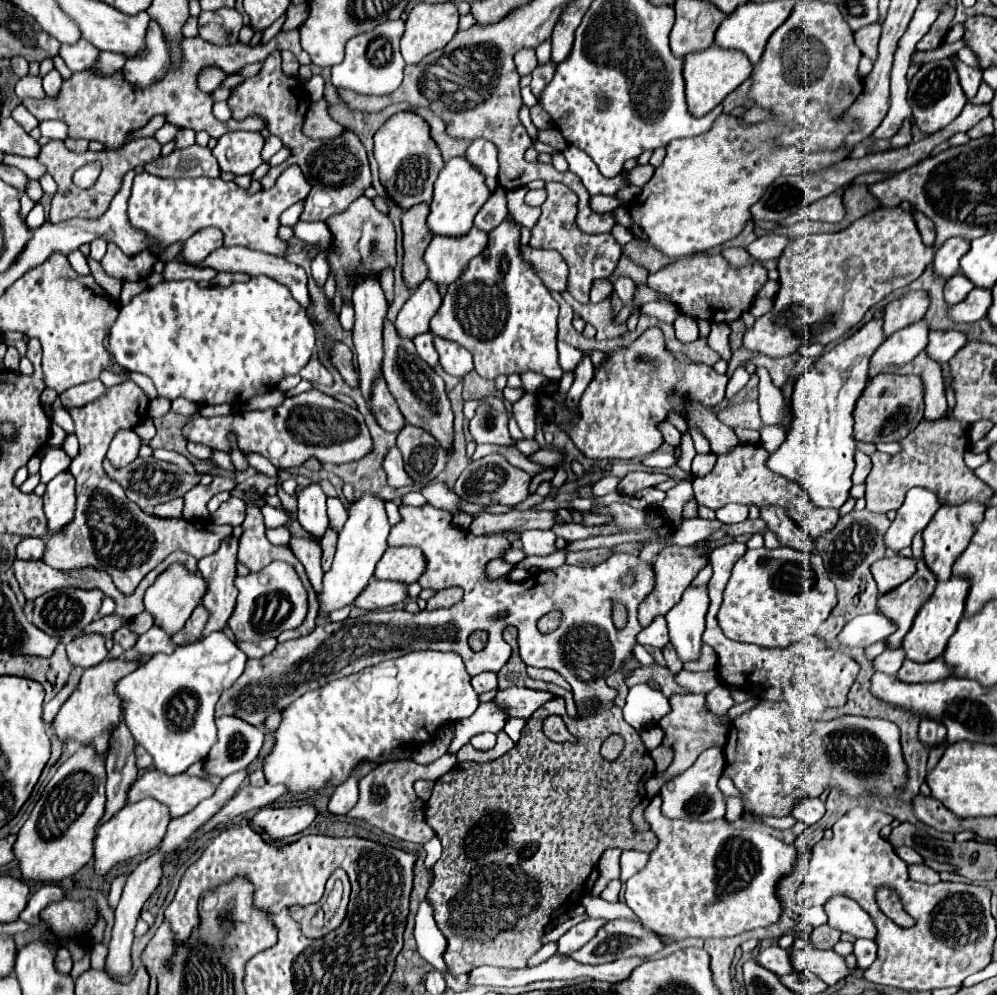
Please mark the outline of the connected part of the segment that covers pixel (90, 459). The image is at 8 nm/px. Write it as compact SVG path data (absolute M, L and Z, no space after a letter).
M123 381L111 387L103 397L87 403L85 407L71 409L75 423L75 435L79 439L79 455L73 457L69 471L77 479L77 509L75 519L67 523L63 535L47 537L47 551L43 561L59 571L73 571L79 567L97 567L107 571L117 589L125 595L133 593L139 581L155 569L169 553L181 549L185 553L199 553L207 557L219 549L221 539L231 533L231 525L217 525L213 521L187 521L179 519L159 519L157 515L141 511L137 503L131 503L109 475L105 475L103 459L107 455L109 443L115 433L123 427L135 427L147 415L147 395L133 381Z

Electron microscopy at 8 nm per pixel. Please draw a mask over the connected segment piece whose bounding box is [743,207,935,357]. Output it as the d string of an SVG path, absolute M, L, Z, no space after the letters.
M901 207L877 209L873 213L867 213L865 217L857 219L839 233L801 237L783 251L777 267L780 289L775 295L773 309L767 315L755 319L753 327L745 331L743 347L769 357L787 357L799 351L801 345L827 345L845 335L853 325L857 325L863 319L863 315L889 293L913 283L925 271L925 267L933 263L933 259L933 247L927 247L921 241L919 229L911 213L903 211Z

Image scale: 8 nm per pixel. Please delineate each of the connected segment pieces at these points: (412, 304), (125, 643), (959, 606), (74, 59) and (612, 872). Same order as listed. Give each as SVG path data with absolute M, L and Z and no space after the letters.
M425 279L425 283L421 283L411 293L411 297L405 301L403 309L395 319L395 329L399 337L413 339L421 333L427 333L429 321L439 311L439 307L441 307L441 295L437 291L437 285Z
M121 627L119 631L115 631L115 635L111 635L113 637L113 641L115 643L119 643L125 651L127 649L131 649L133 645L135 645L135 641L137 641L137 635L135 633L131 633L127 627Z
M951 577L945 583L937 583L933 597L929 599L929 603L923 605L923 609L917 613L911 631L907 633L907 637L903 639L903 649L905 649L905 657L915 661L915 663L927 663L937 659L939 655L943 655L945 645L949 641L949 637L955 633L957 623L963 617L963 609L965 609L965 597L967 597L967 589L969 583L961 577Z
M79 39L79 43L73 45L61 45L59 55L63 57L63 61L67 63L67 67L71 71L85 71L91 69L93 63L99 57L99 49L93 43L87 43L87 39Z
M609 849L609 851L603 853L603 857L601 857L601 861L599 861L599 879L595 881L595 885L593 885L593 889L591 889L591 895L593 895L593 897L599 897L601 891L607 887L609 881L621 877L619 857L621 857L621 851L619 851L619 849Z

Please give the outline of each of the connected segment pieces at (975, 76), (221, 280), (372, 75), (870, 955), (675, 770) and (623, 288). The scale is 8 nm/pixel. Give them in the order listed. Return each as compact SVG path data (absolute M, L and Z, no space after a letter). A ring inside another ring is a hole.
M951 55L949 59L951 59L951 63L957 69L959 83L961 83L961 89L963 89L965 97L967 99L973 99L977 95L977 89L979 89L979 83L981 83L981 69L975 69L975 67L965 65L963 61L957 59L957 55Z
M217 273L217 277L209 285L227 287L227 285L233 285L237 281L247 281L247 279L249 279L249 275L243 275L243 273Z
M397 19L397 21L387 21L387 23L381 23L379 27L367 31L367 33L361 33L357 37L353 37L349 43L347 43L347 49L345 49L345 59L343 63L335 65L331 69L331 83L335 87L343 87L343 89L351 89L355 93L361 93L361 95L377 95L377 97L383 97L383 95L391 95L399 83L403 81L403 57L401 57L401 51L399 51L399 39L403 35L403 21ZM377 37L383 37L387 41L389 47L385 47L385 63L381 65L373 65L373 61L369 59L367 51L369 51L369 43Z
M857 939L853 955L857 957L857 967L865 971L875 961L875 957L877 957L875 941L871 941L871 939Z
M687 693L687 695L671 695L669 697L669 703L671 703L671 711L659 721L659 727L665 733L663 747L671 747L675 751L675 759L673 759L671 767L665 771L667 775L655 775L655 779L649 779L645 783L645 791L647 791L649 797L655 797L655 793L659 793L659 789L661 789L661 785L665 781L673 779L679 773L685 773L707 747L723 747L725 745L725 727L719 723L719 717L713 715L705 707L703 693L699 693L699 695L693 695L693 693ZM695 735L697 735L697 739L703 739L705 743L703 745L693 745L693 737Z
M619 279L615 283L615 293L619 295L623 305L631 305L633 303L633 293L635 293L635 285L631 283L631 279Z

